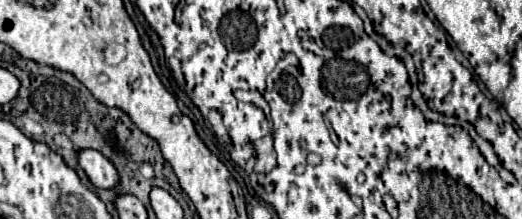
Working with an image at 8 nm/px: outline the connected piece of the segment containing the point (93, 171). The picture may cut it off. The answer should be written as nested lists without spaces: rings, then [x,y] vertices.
[[[77,150],[77,162],[85,170],[87,178],[97,188],[115,188],[119,174],[115,166],[97,150]]]

